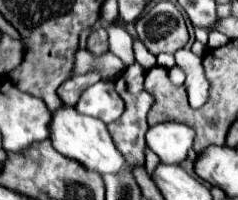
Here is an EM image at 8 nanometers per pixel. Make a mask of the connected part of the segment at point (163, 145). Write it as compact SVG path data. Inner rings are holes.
M166 121L148 129L146 143L162 163L182 163L194 143L194 131L182 123Z

